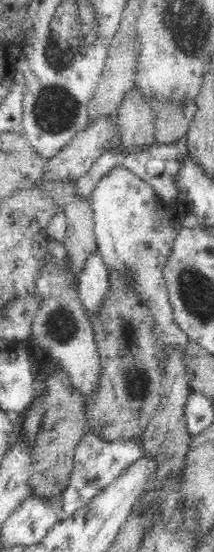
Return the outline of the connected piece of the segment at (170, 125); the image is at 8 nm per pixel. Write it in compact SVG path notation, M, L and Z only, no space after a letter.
M154 98L149 100L149 104L155 115L155 140L158 144L175 144L187 135L197 113L194 104L159 102Z

